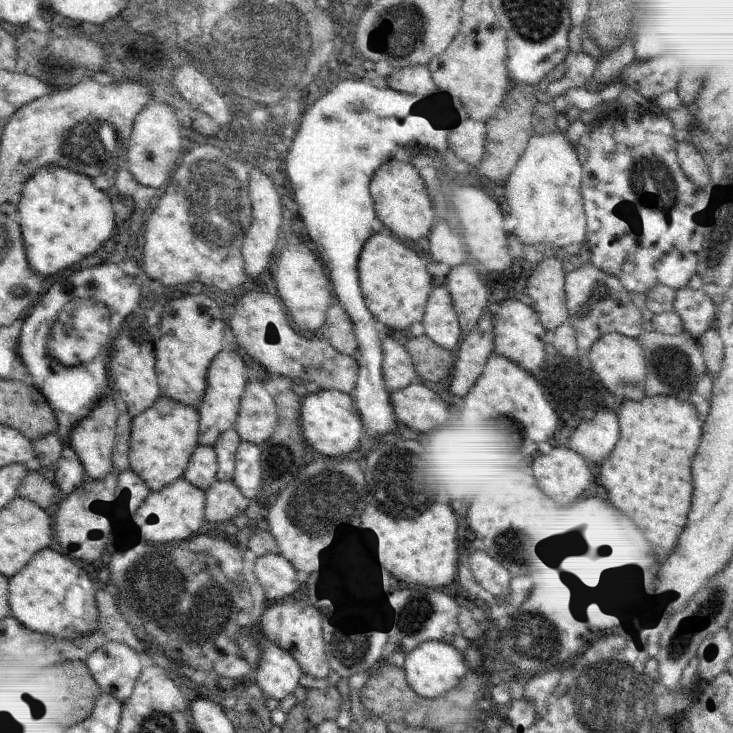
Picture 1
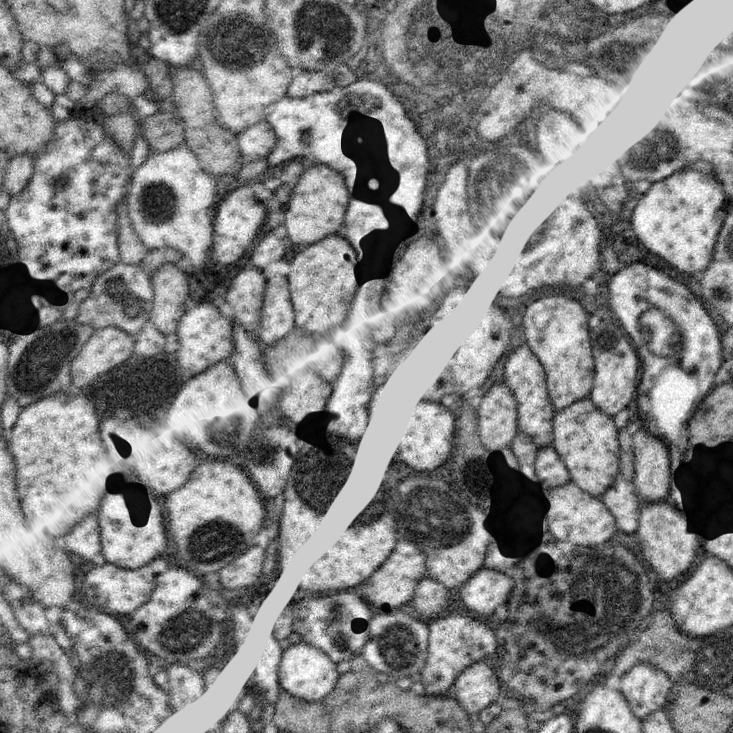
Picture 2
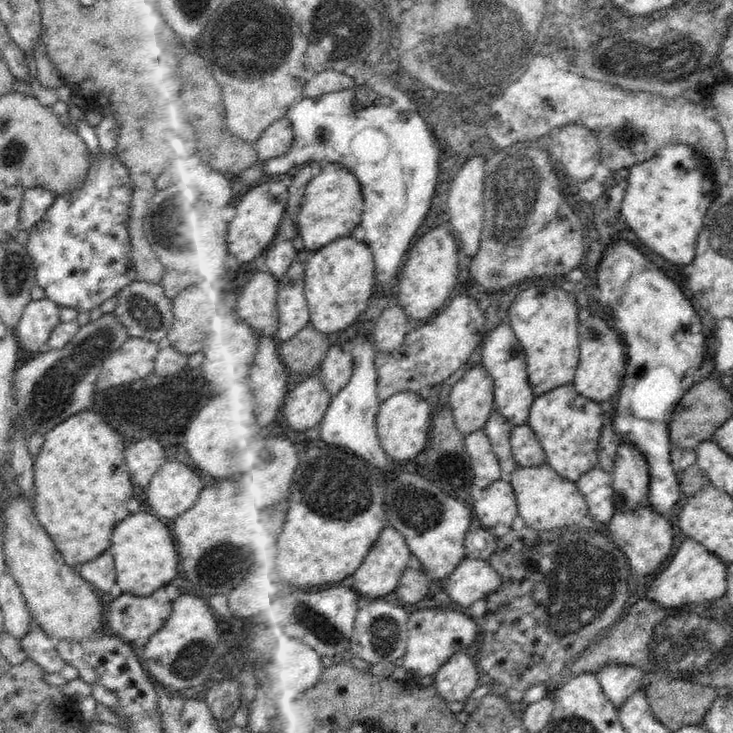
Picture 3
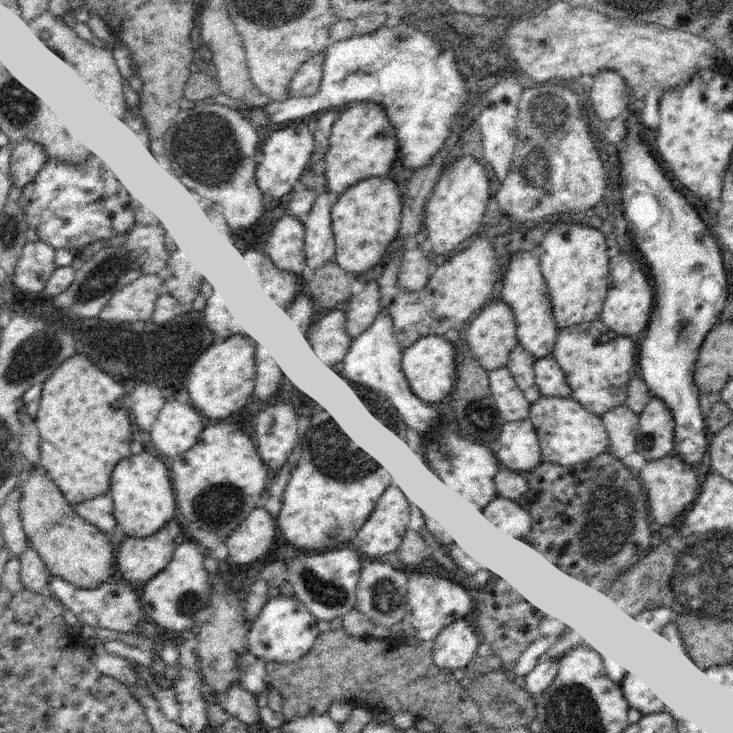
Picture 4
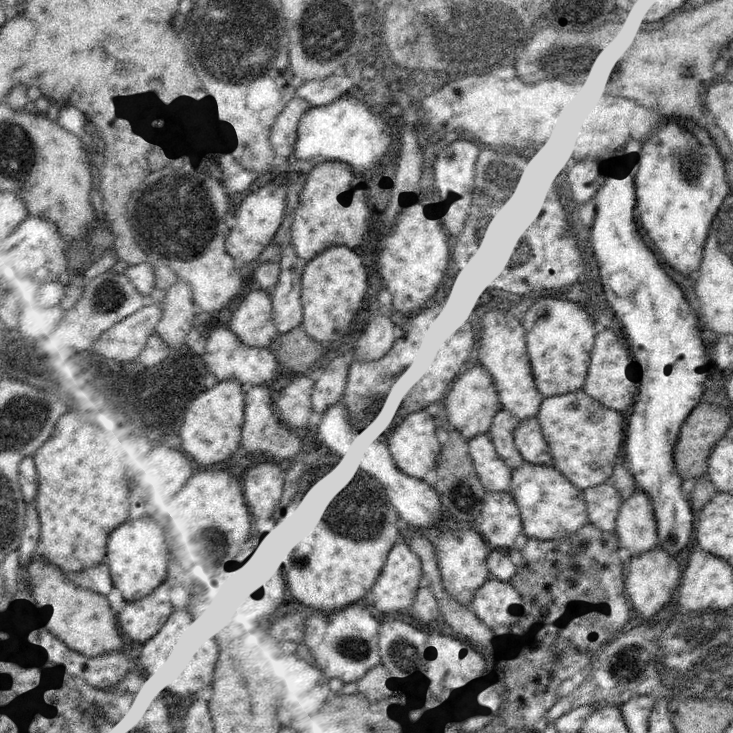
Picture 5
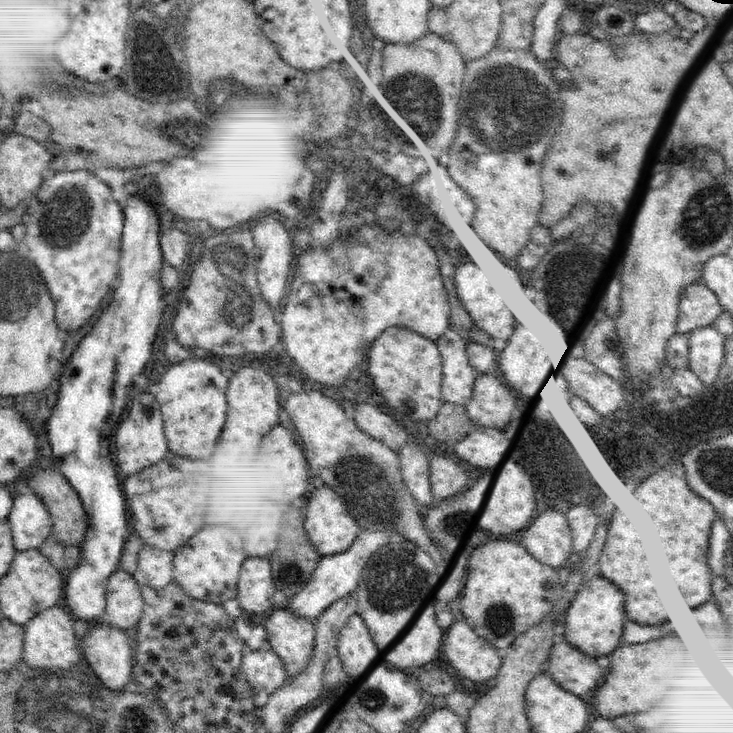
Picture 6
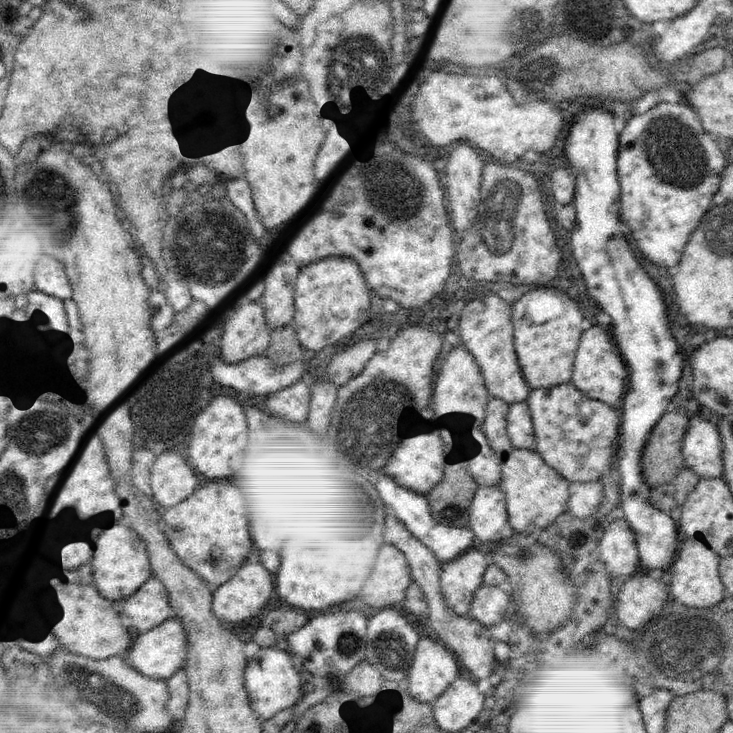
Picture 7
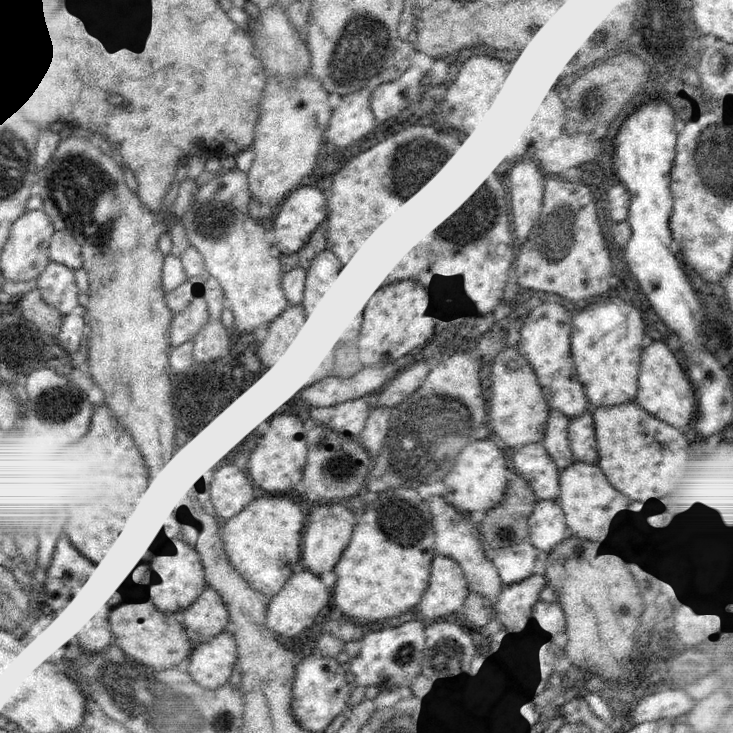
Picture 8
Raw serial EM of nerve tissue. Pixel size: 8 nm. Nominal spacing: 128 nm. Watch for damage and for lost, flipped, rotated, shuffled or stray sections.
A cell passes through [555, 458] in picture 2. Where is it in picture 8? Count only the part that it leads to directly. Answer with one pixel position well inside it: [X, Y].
[582, 435]

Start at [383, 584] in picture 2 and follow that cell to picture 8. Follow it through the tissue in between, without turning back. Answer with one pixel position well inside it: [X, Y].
[448, 587]

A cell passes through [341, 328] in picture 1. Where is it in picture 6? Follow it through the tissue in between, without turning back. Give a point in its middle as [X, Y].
[369, 420]

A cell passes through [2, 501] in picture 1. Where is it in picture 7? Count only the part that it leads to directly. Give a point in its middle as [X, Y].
[702, 448]

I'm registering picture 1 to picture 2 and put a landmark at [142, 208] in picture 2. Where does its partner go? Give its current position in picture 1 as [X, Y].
[572, 214]

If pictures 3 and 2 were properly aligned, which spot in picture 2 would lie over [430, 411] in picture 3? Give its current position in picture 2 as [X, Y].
[455, 428]

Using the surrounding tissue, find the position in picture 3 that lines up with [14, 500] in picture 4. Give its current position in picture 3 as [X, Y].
[12, 567]

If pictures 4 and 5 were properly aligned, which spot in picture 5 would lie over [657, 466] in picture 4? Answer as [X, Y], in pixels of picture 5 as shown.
[642, 544]

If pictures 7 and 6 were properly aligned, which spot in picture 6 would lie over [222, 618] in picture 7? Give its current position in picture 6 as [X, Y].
[493, 681]

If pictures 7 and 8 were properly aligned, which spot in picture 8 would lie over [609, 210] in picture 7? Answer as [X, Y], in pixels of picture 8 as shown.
[664, 219]

